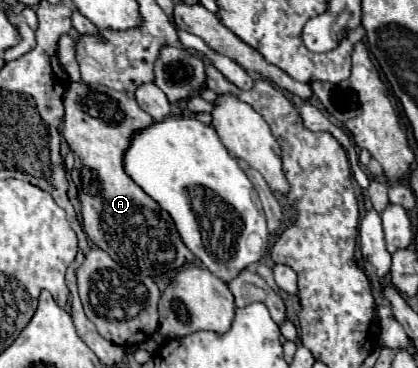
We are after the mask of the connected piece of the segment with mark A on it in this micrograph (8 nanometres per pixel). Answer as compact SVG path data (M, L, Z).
M69 83L63 95L63 137L75 155L71 179L79 191L83 229L87 237L105 253L109 253L125 269L157 277L167 271L191 263L195 255L181 241L171 217L163 211L123 169L123 151L131 135L153 123L153 117L139 109L137 101L127 93L105 85L89 87L85 83Z

